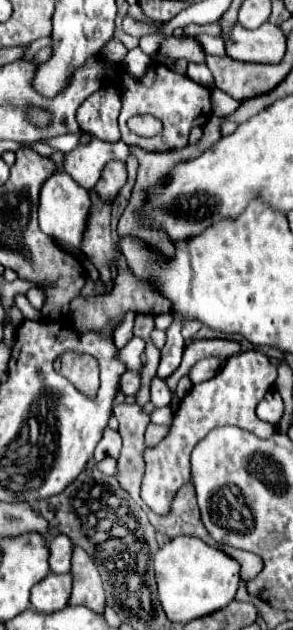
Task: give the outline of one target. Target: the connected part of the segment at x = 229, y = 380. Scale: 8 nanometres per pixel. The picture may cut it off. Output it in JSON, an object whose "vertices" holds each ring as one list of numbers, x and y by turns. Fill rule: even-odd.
{"vertices":[[251,349,229,357,223,369,213,379,193,385,193,389,181,401,177,415,173,417,171,433,159,445,151,447,149,451,145,447,143,451,145,477,141,483,141,499,153,513,157,515,169,513,177,489,181,489,191,479,191,465,189,465,191,451,211,429,221,425,235,425,255,433,261,439,267,439,275,433,275,425,261,421,255,415,257,403,261,401,261,397,265,397,269,387,273,387,275,377,277,369,275,365,269,363,269,357,261,351]]}

